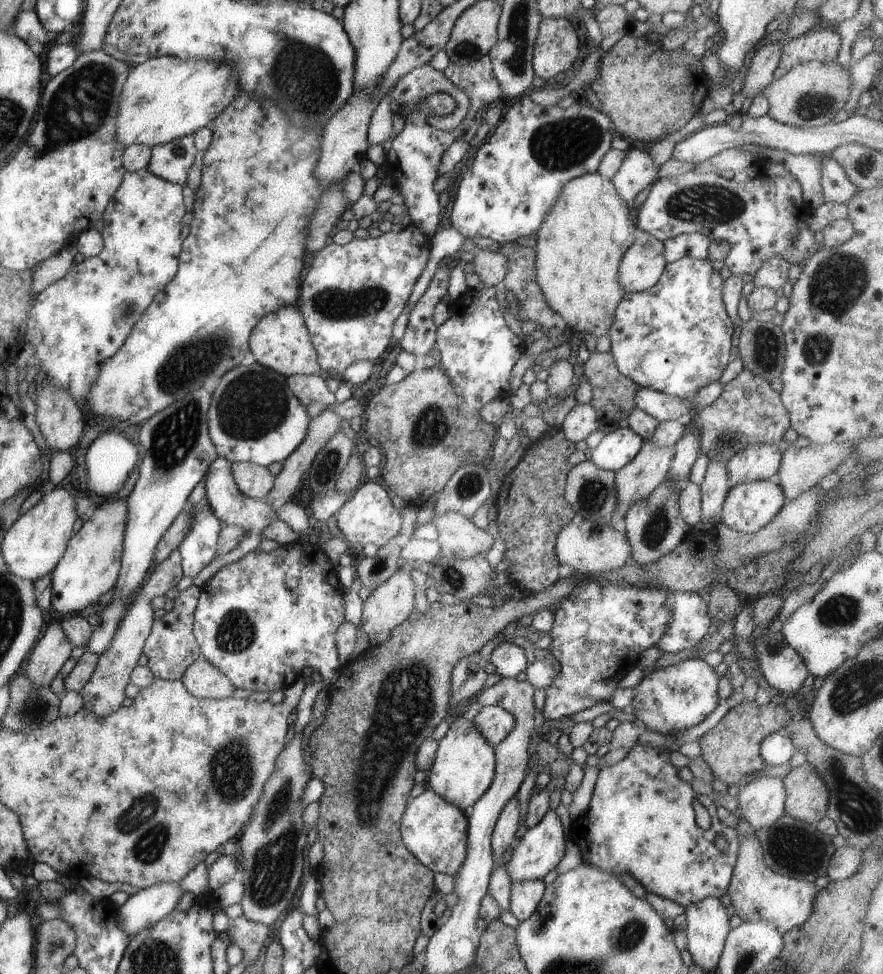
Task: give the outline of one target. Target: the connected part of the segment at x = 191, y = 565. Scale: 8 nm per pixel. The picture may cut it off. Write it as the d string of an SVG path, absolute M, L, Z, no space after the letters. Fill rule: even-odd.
M204 499L198 501L196 504L185 504L183 510L190 513L190 528L184 540L179 542L176 550L180 555L182 574L195 578L199 570L213 560L213 556L215 556L215 546L217 546L217 536L223 524L215 518L213 511Z

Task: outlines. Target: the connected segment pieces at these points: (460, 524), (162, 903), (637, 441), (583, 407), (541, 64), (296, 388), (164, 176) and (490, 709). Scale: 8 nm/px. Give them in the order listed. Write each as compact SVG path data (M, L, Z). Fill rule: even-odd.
M443 512L431 518L437 531L436 541L440 545L438 557L455 556L461 560L485 556L494 538L486 530L473 525L471 519L458 512Z
M160 881L148 888L139 889L136 894L129 896L129 898L125 900L125 903L118 908L117 920L122 922L124 932L128 935L128 938L130 938L139 930L146 928L149 924L158 922L163 916L173 911L182 893L177 881Z
M629 427L620 428L605 433L601 442L587 452L587 458L597 468L606 471L616 471L627 464L641 448L642 438Z
M585 403L573 405L573 408L565 414L561 428L564 437L572 443L576 443L579 440L584 440L599 425L595 409L590 403Z
M543 18L534 45L534 76L546 81L557 74L569 73L577 51L577 36L567 19Z
M292 375L286 378L286 384L291 390L291 394L303 404L334 404L333 392L326 386L326 378L318 375Z
M191 135L176 137L166 144L150 148L146 170L162 180L184 185L195 154Z
M483 705L481 710L471 719L471 724L494 747L513 730L515 718L500 706Z

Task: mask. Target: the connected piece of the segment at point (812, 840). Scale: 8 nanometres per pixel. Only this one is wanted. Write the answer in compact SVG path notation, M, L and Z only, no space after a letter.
M787 813L779 816L779 820L775 820L769 828L752 830L751 833L761 842L765 866L777 874L785 874L797 880L813 882L817 876L825 875L835 850L831 837L821 834L814 824L797 820Z

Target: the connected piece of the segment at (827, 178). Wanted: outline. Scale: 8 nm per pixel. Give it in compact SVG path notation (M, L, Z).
M823 156L821 164L820 185L823 202L837 202L846 204L849 198L855 196L857 188L850 183L847 174L831 157Z

